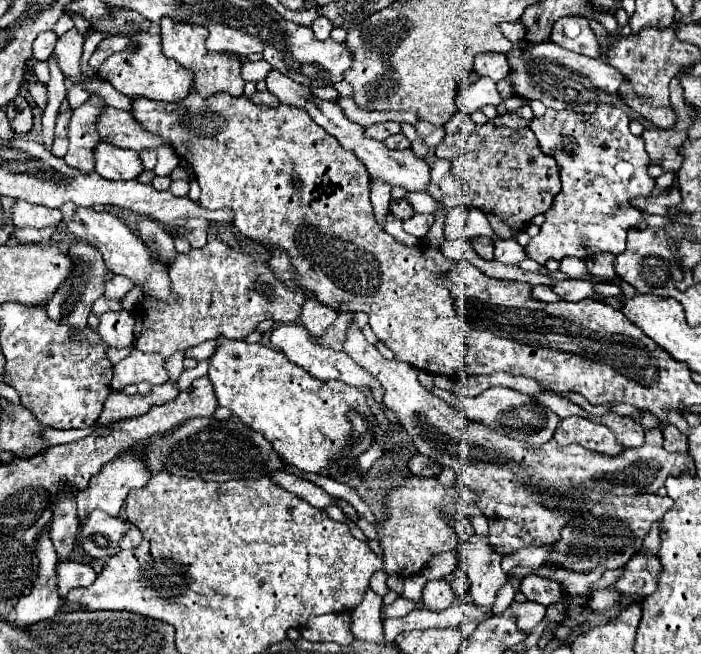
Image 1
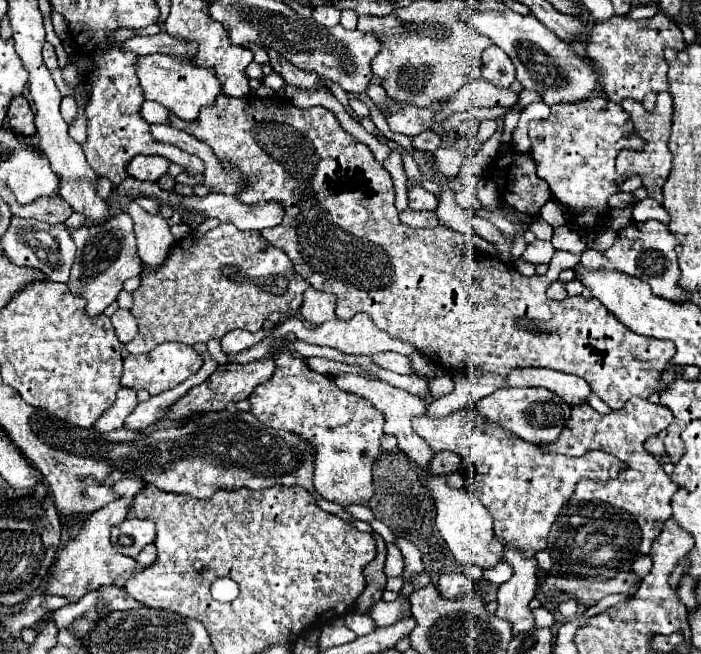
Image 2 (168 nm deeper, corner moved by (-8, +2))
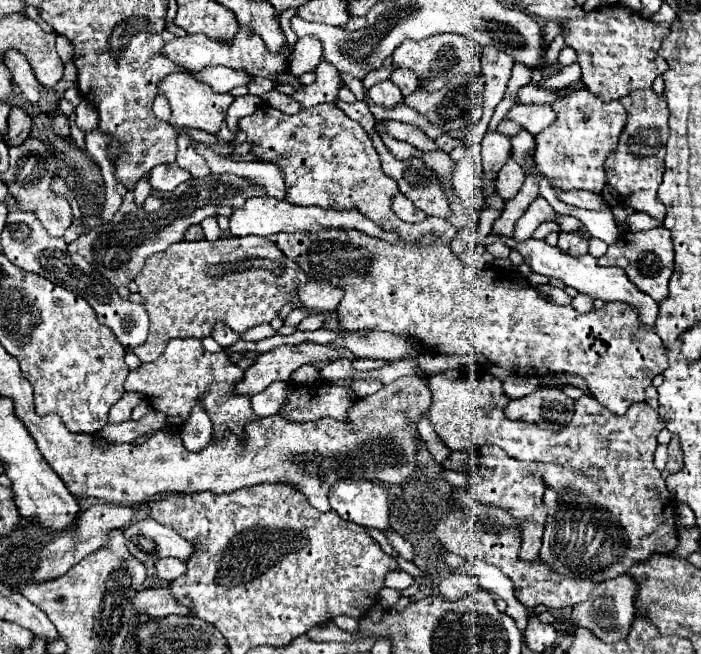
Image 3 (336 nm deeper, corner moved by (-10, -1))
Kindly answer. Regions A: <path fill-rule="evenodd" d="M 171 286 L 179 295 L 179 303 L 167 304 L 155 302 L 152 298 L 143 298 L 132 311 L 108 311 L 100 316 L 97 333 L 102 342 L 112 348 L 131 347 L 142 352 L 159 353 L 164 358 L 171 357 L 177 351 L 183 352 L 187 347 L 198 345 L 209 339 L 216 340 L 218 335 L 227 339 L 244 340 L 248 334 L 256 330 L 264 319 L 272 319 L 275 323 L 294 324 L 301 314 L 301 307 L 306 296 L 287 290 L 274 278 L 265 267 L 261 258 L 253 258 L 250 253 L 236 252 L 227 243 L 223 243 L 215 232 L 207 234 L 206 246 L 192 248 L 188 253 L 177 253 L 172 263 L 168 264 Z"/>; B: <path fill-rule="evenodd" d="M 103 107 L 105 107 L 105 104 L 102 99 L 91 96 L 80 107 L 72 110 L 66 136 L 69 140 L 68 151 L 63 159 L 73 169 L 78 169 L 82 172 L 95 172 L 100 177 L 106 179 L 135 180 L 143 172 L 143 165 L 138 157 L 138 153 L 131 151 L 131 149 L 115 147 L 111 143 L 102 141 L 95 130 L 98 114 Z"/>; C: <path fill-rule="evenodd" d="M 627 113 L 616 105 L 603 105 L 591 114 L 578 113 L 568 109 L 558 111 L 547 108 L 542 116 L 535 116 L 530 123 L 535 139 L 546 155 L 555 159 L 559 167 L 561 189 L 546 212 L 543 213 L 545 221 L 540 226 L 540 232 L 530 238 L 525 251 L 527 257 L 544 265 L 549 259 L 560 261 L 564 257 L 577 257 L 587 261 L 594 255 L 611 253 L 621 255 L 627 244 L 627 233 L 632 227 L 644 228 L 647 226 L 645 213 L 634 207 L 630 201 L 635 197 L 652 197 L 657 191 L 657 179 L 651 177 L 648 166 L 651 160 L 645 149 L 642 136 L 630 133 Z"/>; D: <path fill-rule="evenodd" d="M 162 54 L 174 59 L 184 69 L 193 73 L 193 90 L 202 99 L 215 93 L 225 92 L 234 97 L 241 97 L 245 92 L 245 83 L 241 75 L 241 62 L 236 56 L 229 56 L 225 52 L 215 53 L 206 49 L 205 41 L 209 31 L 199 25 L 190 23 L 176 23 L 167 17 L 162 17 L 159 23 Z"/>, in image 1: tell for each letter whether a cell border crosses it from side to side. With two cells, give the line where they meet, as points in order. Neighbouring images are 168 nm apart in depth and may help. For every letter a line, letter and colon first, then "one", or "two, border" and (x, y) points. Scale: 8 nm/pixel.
A: two, border (131, 311), (135, 320), (133, 345)
B: two, border (101, 141), (94, 146), (92, 152), (95, 171)
C: one
D: one

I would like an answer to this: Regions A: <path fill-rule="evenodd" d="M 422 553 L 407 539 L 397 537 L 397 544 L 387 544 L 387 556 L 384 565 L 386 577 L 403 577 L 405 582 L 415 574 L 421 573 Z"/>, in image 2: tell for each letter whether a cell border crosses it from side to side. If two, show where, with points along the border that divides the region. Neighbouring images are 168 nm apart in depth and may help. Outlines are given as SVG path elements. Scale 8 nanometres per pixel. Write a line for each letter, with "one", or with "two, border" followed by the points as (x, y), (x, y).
A: two, border (397, 544), (396, 546), (403, 556), (403, 576)

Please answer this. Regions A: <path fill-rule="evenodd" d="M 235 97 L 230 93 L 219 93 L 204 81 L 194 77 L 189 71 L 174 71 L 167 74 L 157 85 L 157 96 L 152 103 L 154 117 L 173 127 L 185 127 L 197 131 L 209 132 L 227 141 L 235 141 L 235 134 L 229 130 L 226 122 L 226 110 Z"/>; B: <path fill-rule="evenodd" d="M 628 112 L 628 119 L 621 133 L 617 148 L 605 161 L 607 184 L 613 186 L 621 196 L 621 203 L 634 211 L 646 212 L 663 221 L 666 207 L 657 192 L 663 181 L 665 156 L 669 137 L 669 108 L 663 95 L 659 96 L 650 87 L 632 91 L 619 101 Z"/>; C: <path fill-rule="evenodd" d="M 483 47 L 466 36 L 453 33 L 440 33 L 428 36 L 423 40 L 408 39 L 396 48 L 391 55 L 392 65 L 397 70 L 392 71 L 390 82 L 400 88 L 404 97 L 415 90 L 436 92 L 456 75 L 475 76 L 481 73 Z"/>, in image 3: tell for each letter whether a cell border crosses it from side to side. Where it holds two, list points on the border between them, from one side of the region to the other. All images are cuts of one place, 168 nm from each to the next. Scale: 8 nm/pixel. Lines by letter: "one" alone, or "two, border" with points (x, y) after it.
A: two, border (157, 95), (161, 95), (168, 103), (171, 112), (170, 122)
B: one
C: two, border (397, 68), (405, 67), (417, 77), (417, 89)

